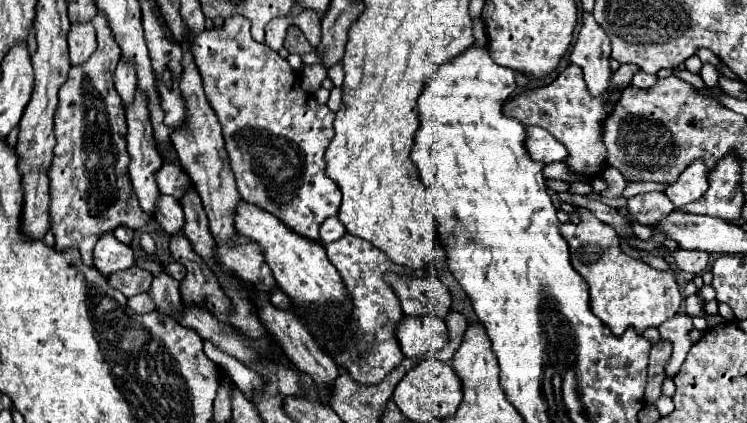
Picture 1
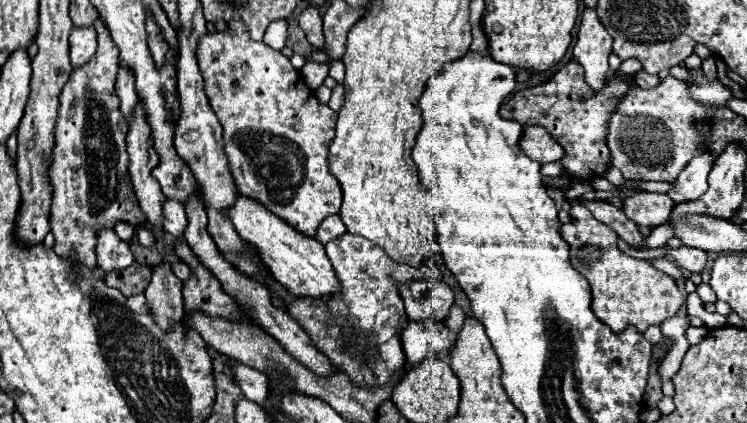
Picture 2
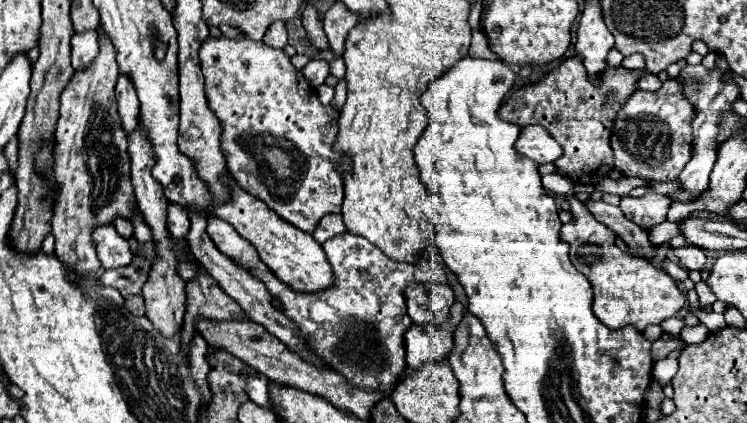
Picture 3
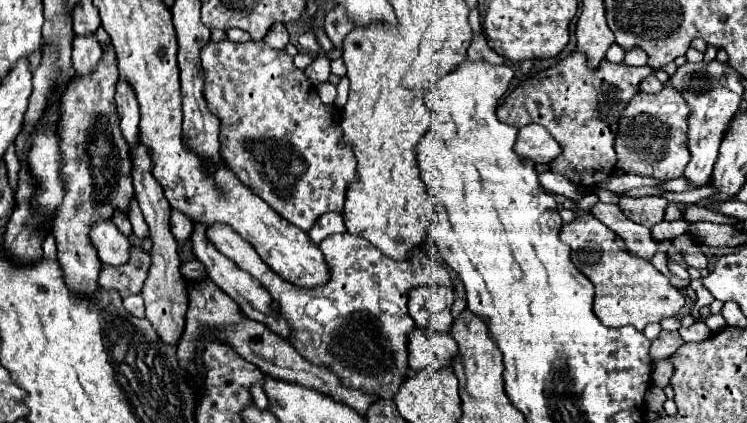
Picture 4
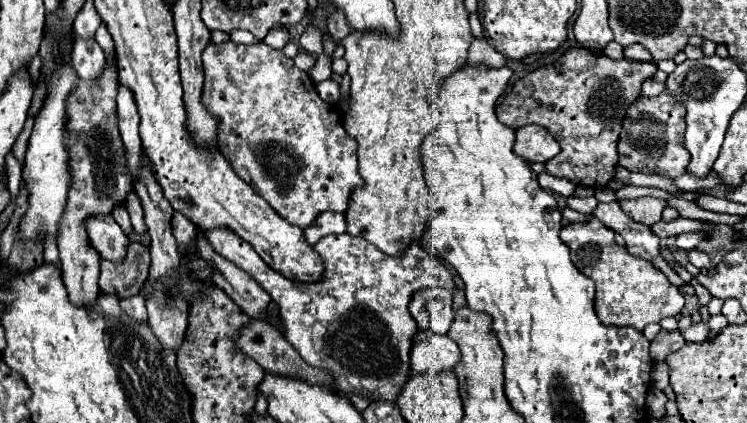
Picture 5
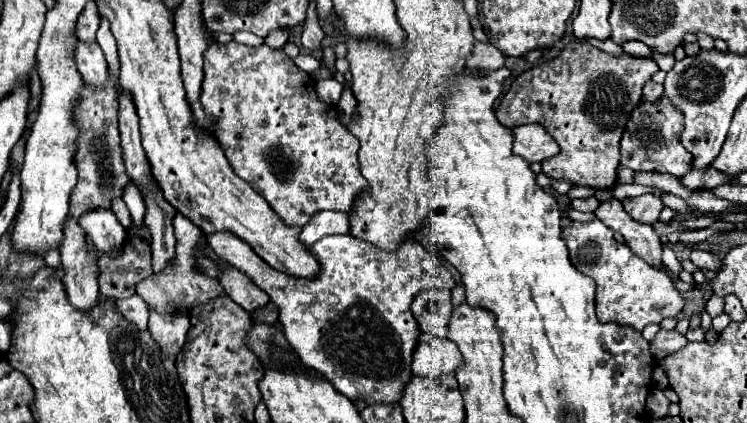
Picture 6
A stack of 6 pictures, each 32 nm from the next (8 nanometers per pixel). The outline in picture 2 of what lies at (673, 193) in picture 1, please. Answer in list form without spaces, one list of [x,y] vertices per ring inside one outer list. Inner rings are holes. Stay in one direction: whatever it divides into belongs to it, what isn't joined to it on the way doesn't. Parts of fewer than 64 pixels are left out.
[[[708,150],[700,152],[700,156],[690,160],[690,164],[680,172],[678,180],[668,190],[668,196],[674,200],[674,204],[698,200],[708,190],[708,172],[712,164],[714,158]]]

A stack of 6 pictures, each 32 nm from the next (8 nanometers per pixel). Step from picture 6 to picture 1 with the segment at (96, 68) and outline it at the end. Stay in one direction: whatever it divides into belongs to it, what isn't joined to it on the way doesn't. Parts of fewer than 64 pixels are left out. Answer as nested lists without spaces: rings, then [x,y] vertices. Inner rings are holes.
[[[72,22],[68,32],[68,50],[70,62],[80,64],[86,62],[96,50],[96,32],[92,22]]]

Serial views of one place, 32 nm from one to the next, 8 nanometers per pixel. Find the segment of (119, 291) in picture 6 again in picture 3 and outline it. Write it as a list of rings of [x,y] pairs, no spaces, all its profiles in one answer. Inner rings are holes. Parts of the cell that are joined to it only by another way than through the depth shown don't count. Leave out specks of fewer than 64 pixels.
[[[134,256],[130,266],[106,270],[100,276],[100,282],[104,286],[112,286],[112,288],[120,290],[120,294],[124,298],[128,298],[132,294],[140,294],[142,292],[142,286],[146,284],[148,274],[150,274],[150,262],[144,256]]]

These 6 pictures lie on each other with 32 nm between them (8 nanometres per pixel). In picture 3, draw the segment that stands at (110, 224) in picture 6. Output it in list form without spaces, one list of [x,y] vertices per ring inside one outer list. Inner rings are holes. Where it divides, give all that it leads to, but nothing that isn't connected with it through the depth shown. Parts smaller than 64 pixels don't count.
[[[112,224],[96,228],[94,242],[96,242],[98,260],[104,270],[122,268],[132,262],[132,252],[130,252],[128,242],[122,236],[118,236],[118,232],[114,230]]]

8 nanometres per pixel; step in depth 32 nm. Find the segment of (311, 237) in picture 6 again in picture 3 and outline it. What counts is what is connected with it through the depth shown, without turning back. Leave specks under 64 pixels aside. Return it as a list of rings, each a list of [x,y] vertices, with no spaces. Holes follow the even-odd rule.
[[[332,214],[332,216],[324,216],[316,228],[316,232],[312,234],[316,242],[324,244],[326,240],[330,240],[332,236],[338,236],[338,234],[344,234],[346,232],[346,226],[342,222],[342,216],[340,214]]]

